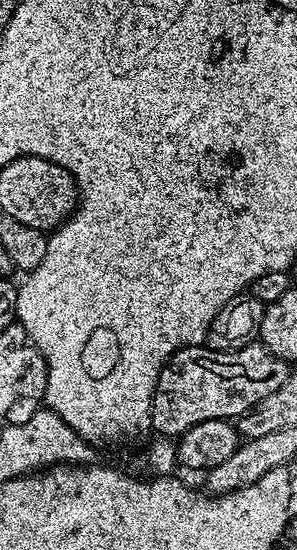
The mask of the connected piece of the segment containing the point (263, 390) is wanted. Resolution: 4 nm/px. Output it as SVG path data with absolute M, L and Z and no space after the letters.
M198 347L180 349L160 370L157 378L156 392L152 396L151 427L164 436L178 436L188 432L193 426L210 420L231 420L242 418L256 409L260 403L269 398L279 387L265 376L261 376L255 386L255 392L249 388L249 376L223 374L219 376L219 354L215 368L211 366L211 354Z

